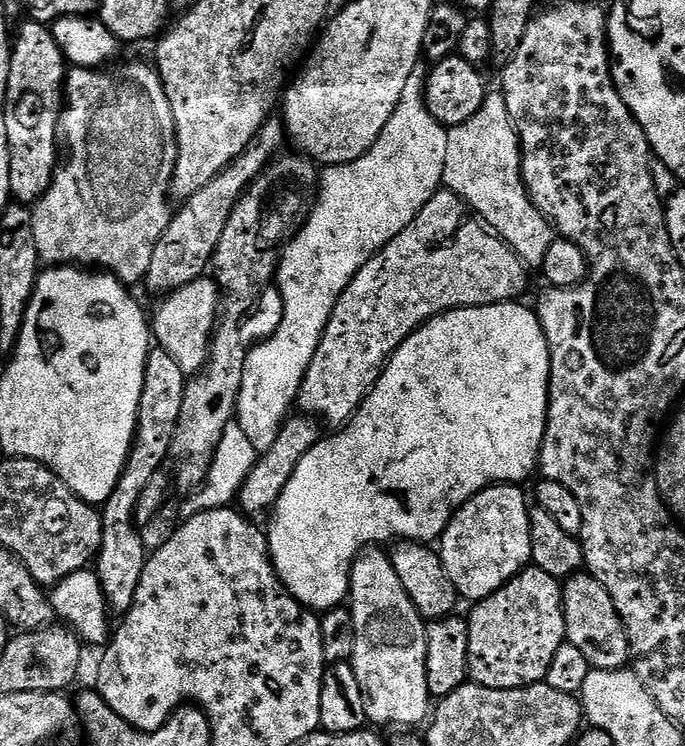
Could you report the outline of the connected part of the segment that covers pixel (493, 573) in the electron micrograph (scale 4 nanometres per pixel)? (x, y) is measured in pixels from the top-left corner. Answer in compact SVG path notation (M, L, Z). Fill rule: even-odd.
M494 484L483 488L473 500L464 503L446 526L438 541L440 561L457 593L468 602L485 600L498 591L503 584L514 579L519 572L529 567L532 558L532 535L530 534L530 500L524 497L523 487L514 484Z

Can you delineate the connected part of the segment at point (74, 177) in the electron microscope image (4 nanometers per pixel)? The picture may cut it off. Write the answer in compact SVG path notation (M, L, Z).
M151 63L148 64L120 64L117 68L115 66L105 67L103 70L100 68L77 68L73 67L71 71L67 73L66 83L64 86L64 94L66 97L66 103L60 109L60 126L58 129L58 140L61 145L64 144L68 147L68 152L72 157L68 161L61 163L57 167L56 171L52 173L52 182L49 184L47 190L44 191L44 195L36 201L32 208L32 221L34 222L34 246L38 246L38 254L40 255L41 261L48 266L87 266L92 270L103 270L116 277L121 284L125 286L133 286L145 279L150 270L150 258L154 255L154 246L158 246L158 238L162 238L162 234L166 230L166 226L170 226L172 217L174 215L174 208L168 205L170 201L170 189L172 186L172 175L174 174L174 166L176 165L176 127L174 126L174 110L170 110L170 98L166 98L164 93L164 87L160 81L160 74L156 71L155 67Z

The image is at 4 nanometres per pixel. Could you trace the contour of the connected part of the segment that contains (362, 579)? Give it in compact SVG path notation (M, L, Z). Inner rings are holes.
M369 546L352 563L352 573L347 591L350 593L350 611L354 622L354 654L350 661L358 686L362 686L362 698L371 723L397 724L397 729L412 730L415 724L423 725L430 716L430 697L426 682L426 634L428 624L418 614L410 594L398 579L391 555L383 547Z

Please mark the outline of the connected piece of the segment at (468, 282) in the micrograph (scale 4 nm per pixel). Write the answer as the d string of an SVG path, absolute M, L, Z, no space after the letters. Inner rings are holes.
M447 190L436 192L434 198L430 198L430 202L426 202L426 206L422 206L418 218L414 218L414 222L410 222L410 226L406 226L406 230L402 230L402 234L398 234L398 238L391 240L379 254L374 258L370 258L370 262L366 262L366 266L362 266L362 270L358 270L358 274L350 282L350 286L346 286L346 290L338 298L330 322L324 331L322 342L314 354L314 362L310 362L310 370L306 370L306 378L302 382L298 397L298 408L304 411L301 413L305 417L315 418L325 425L327 425L326 423L336 424L332 426L347 424L352 419L352 415L360 409L360 403L368 396L369 390L375 386L376 379L380 377L384 365L396 353L398 346L402 346L402 342L406 342L406 338L417 332L427 320L433 320L435 316L440 316L443 312L452 312L456 308L477 308L487 304L512 302L520 298L520 295L524 292L524 287L528 284L529 269L518 258L518 254L510 245L504 243L499 236L489 231L479 219L471 218L472 220L468 220L468 216L470 217L469 209L460 197Z

